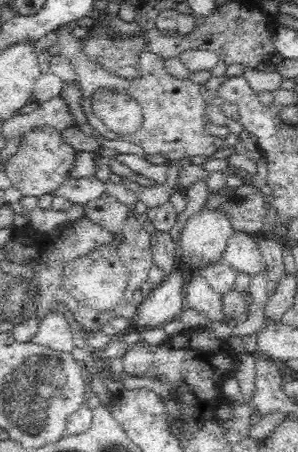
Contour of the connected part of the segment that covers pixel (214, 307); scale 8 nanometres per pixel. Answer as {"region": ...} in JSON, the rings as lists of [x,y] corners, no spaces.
{"region":[[[189,272],[188,281],[184,286],[184,302],[188,308],[194,308],[213,321],[228,320],[221,312],[222,295],[215,292],[199,273]]]}

